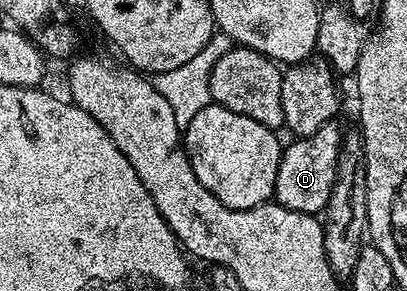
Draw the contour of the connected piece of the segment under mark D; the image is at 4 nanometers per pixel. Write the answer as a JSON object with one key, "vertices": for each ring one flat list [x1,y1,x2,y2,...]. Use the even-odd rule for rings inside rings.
{"vertices":[[336,121,323,124,319,132,311,132,311,136,306,138,294,137,293,143,290,146,288,143,282,149,273,189,273,198,278,206,314,216,324,211,331,196,331,188,337,179,337,161,343,137,342,127,337,125]]}

